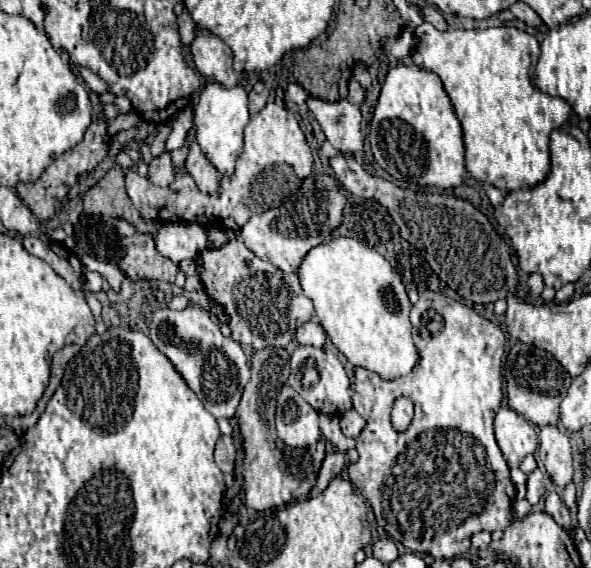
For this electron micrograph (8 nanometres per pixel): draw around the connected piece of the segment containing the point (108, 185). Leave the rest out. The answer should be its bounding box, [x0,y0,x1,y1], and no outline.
[84,164,148,233]

